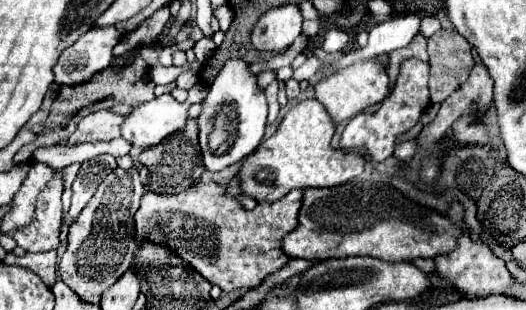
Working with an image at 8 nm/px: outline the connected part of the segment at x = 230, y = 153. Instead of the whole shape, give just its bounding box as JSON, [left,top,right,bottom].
[198,59,268,171]

